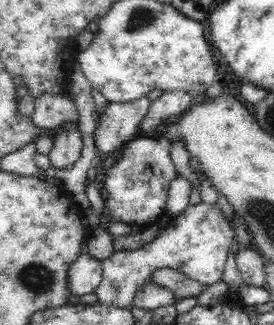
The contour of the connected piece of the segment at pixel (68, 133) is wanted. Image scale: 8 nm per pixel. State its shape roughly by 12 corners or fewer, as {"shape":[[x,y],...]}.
{"shape":[[79,124],[57,128],[51,168],[65,170],[81,158]]}

